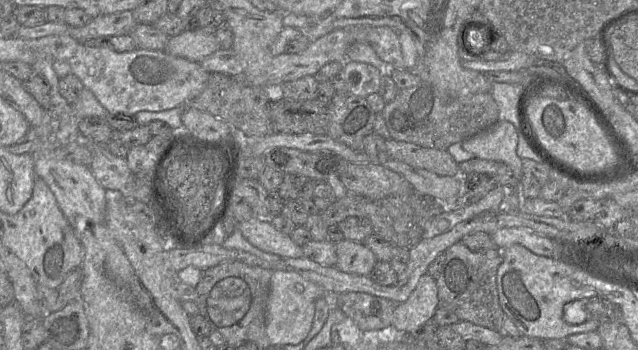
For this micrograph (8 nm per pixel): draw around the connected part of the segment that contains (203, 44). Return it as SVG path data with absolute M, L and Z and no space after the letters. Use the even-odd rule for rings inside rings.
M185 29L177 36L170 37L165 51L173 56L200 62L206 56L217 51L219 43L214 32L202 29Z

